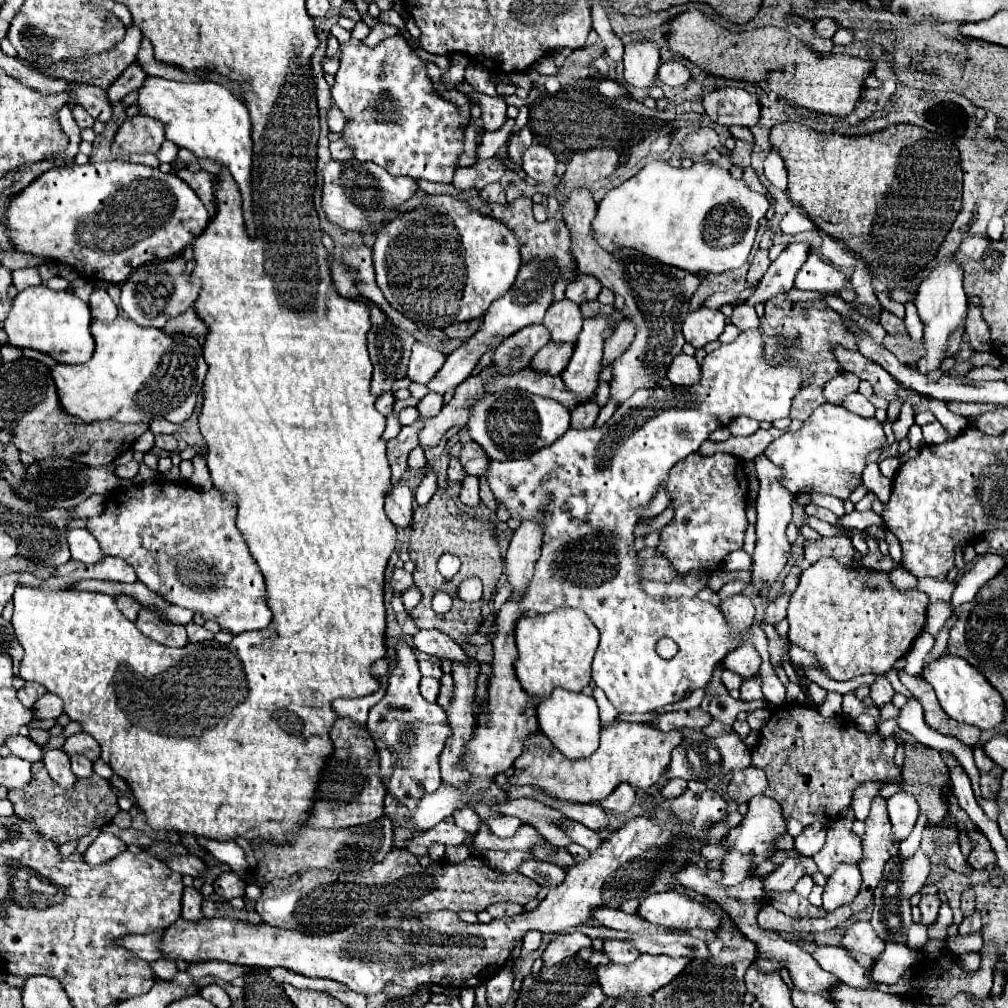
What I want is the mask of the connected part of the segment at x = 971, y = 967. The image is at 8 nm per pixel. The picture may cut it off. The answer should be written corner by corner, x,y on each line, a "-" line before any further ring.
964,953
960,955
960,967
968,973
974,973
980,969
980,953

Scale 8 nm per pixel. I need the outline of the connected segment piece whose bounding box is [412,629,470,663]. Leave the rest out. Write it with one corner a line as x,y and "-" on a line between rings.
420,631
418,635
414,635
414,647
422,653
428,653
432,657
438,659
448,659
454,663
470,663
470,657
462,651
462,647
458,643
454,643
452,639
448,639
448,635
440,633
440,631

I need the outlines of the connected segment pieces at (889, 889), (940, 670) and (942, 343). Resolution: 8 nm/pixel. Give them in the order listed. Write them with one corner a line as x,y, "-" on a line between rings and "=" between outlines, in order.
918,851
912,859
902,859
902,857
892,857
886,863
882,881
878,883
876,891
874,891
874,911
872,911
872,929
876,931
876,935
884,941
884,943
904,943
908,939
908,929
914,923
912,921
912,913
910,913
910,897
914,893
920,891
920,887
924,885
926,877
930,871
930,861
928,857
=
940,655
936,661
928,661
924,665
924,679
934,685
934,691
938,695
938,701
942,709
958,723
974,725
978,729
996,729
1004,723
1004,699
1002,695
962,657
952,655
=
948,259
942,265
938,265
928,275
928,279
922,281
916,295
916,307
924,323
924,343
926,343
926,355
916,363
916,369
926,375
928,371
934,371
940,367
944,351
948,347
948,337
964,321
964,315
968,311
966,293
962,289
962,267
954,263
954,259

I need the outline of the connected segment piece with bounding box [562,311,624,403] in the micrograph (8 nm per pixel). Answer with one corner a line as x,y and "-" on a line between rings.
614,311
608,317
592,317
584,321
584,327
578,335
578,341
574,345
572,359
568,367
562,373
562,379
570,391
574,391
580,399
580,403
588,401
594,389
598,387
598,375
600,375
600,361
602,361
602,345
604,337
602,331
610,325
618,325
624,317
620,311

